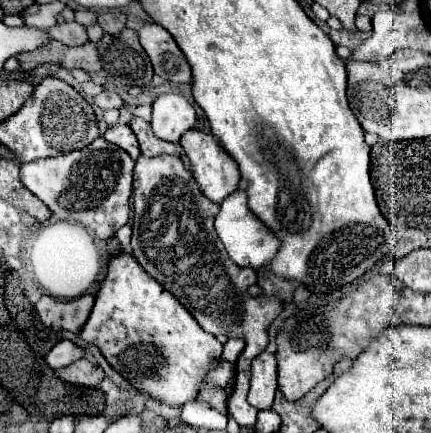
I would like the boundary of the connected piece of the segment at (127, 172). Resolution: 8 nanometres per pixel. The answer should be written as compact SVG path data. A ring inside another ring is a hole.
M97 137L91 145L69 155L21 165L21 183L39 197L57 219L77 221L93 229L99 239L109 239L129 221L135 161L117 145Z

